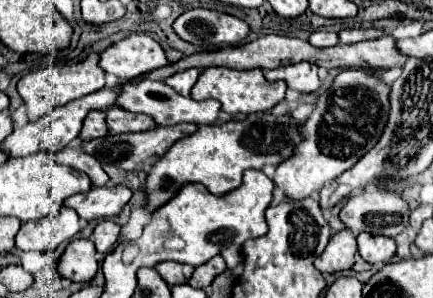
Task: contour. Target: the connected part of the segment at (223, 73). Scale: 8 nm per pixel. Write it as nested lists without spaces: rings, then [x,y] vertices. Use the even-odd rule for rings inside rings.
[[[208,67],[202,71],[200,79],[196,81],[192,89],[192,99],[202,101],[202,99],[218,99],[222,103],[222,111],[228,115],[248,115],[256,111],[268,111],[276,103],[280,103],[286,95],[286,85],[284,81],[274,81],[270,83],[264,77],[264,69],[248,69],[248,71],[236,71],[236,69],[226,69],[226,67]]]

